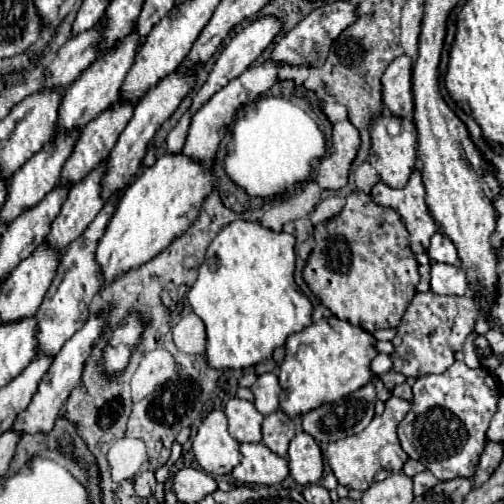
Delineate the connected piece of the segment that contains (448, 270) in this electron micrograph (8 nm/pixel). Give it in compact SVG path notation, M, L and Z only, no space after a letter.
M434 263L430 285L436 295L464 295L468 289L466 271L462 267Z

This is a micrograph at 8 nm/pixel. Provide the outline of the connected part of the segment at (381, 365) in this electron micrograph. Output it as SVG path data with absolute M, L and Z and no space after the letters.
M378 353L378 355L374 357L374 361L372 361L372 371L374 371L374 375L384 375L384 373L388 373L390 369L392 369L392 357L386 355L386 353Z

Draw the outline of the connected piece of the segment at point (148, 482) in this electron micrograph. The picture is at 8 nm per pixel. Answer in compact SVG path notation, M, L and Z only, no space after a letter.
M142 471L134 477L134 489L138 497L150 497L154 493L154 487L156 487L156 479L152 471Z

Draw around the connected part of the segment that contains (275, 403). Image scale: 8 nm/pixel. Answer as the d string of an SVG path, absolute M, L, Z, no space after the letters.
M276 373L260 375L250 389L254 393L254 405L262 415L270 415L280 407L282 387L278 383L278 375Z

